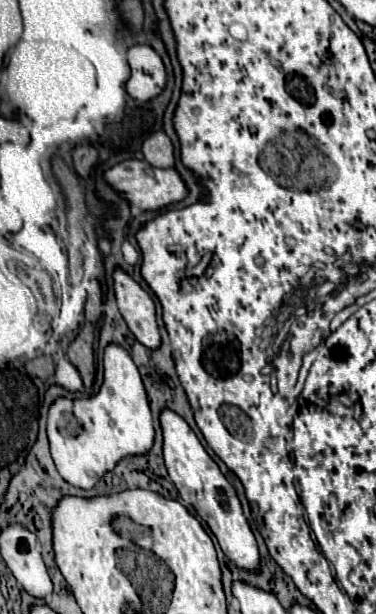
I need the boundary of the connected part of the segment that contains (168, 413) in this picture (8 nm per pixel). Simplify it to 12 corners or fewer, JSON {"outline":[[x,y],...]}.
{"outline":[[172,409],[164,463],[236,567],[260,553],[234,487]]}

